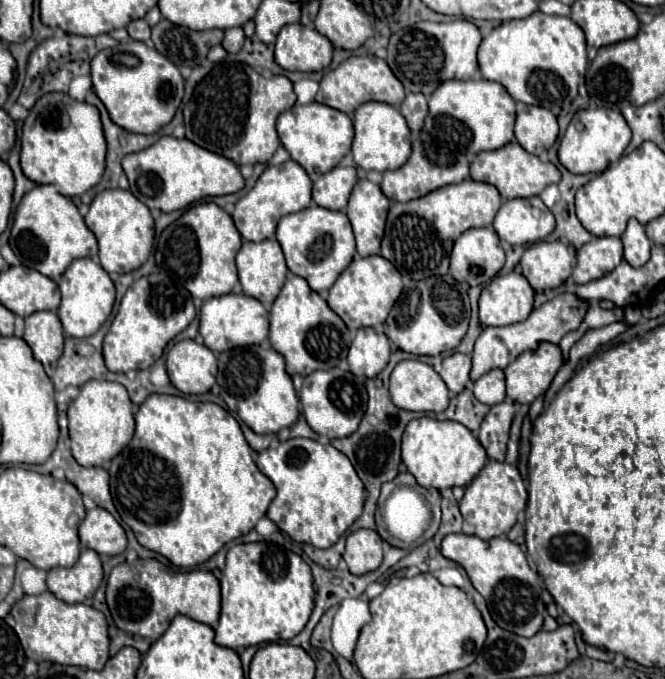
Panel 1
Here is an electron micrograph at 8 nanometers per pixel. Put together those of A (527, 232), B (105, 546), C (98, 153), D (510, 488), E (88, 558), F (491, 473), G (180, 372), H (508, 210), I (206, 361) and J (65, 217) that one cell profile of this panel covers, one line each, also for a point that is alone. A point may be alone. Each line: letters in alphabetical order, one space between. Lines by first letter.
A H
B
C
D F
E
G I
J

